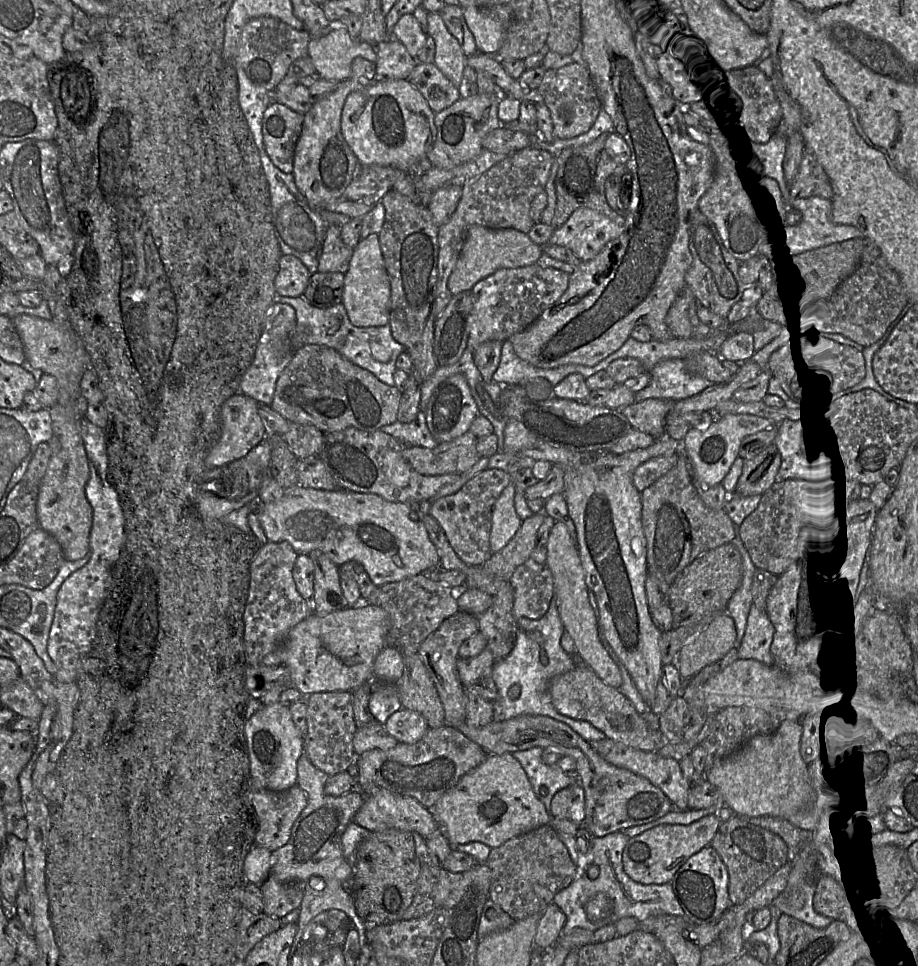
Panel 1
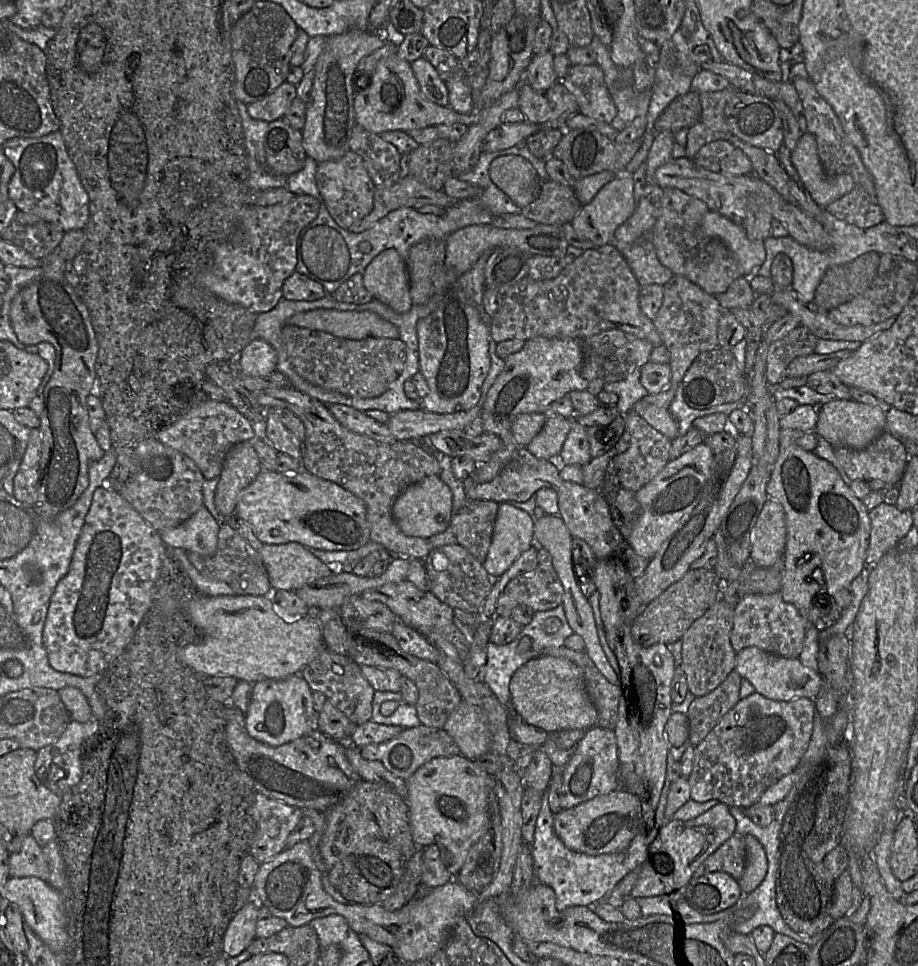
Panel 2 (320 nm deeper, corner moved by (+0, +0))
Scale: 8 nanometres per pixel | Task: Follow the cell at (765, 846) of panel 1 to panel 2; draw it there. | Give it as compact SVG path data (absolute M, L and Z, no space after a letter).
M735 832L699 866L694 877L706 873L723 871L739 880L746 864L745 835Z

